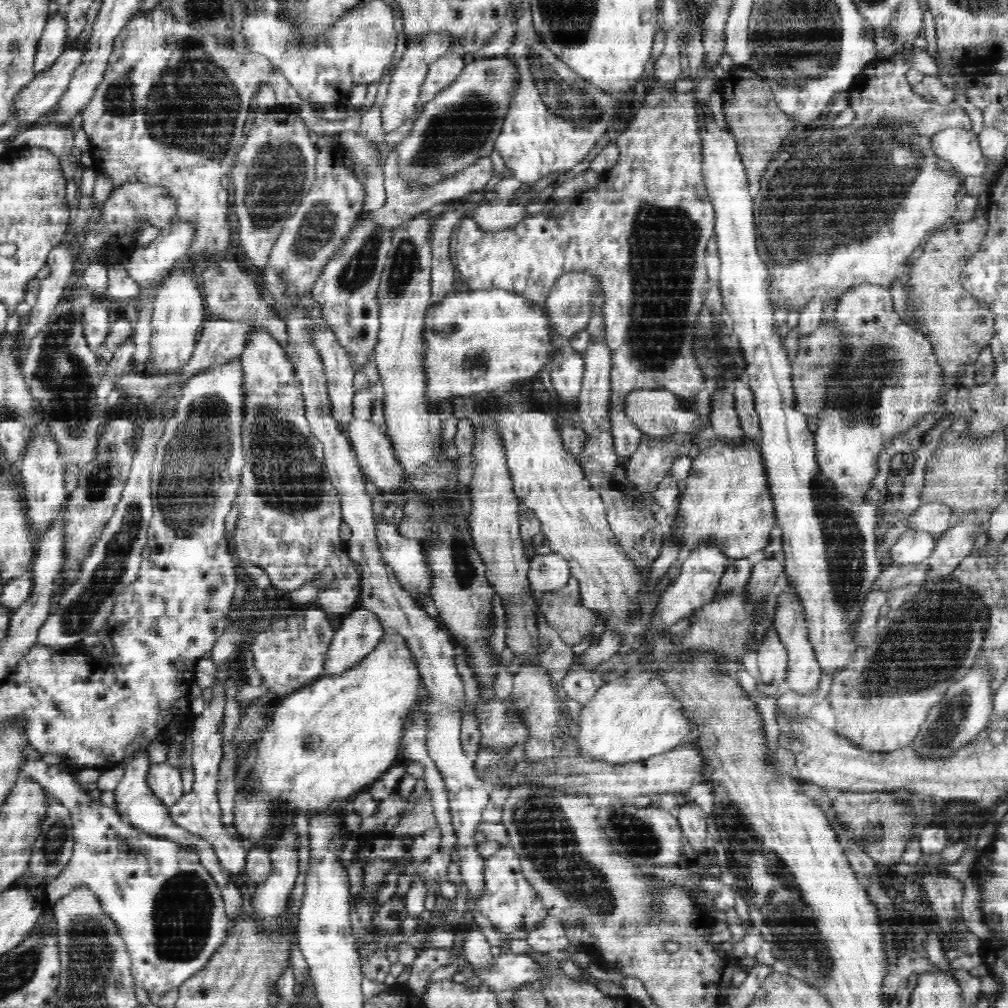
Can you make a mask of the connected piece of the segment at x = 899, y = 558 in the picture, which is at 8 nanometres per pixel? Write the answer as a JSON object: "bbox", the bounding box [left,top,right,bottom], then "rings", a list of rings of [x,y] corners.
{"bbox":[888,531,937,566],"rings":[[[906,531],[891,547],[888,560],[896,566],[924,563],[932,554],[937,538],[922,531]]]}

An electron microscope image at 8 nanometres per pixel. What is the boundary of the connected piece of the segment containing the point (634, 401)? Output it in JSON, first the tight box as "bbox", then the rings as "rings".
{"bbox":[622,389,698,436],"rings":[[[634,389],[624,392],[622,410],[638,428],[652,436],[662,436],[676,430],[696,433],[698,415],[682,409],[678,397],[660,389]]]}

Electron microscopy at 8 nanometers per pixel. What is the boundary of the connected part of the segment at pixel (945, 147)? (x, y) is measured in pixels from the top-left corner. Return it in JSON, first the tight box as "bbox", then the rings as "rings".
{"bbox":[930,126,985,176],"rings":[[[947,126],[933,134],[930,142],[937,159],[948,160],[956,176],[982,176],[985,170],[983,152],[976,133],[960,127]]]}

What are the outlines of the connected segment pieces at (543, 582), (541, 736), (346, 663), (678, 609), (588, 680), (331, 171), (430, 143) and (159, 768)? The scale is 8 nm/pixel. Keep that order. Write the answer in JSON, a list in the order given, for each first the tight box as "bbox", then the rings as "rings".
[{"bbox":[527,554,570,593],"rings":[[[538,554],[529,560],[527,579],[534,590],[544,593],[546,590],[560,588],[570,576],[569,560],[562,555]]]},{"bbox":[511,665,559,761],"rings":[[[526,665],[513,675],[513,689],[511,698],[513,698],[520,709],[524,710],[524,717],[528,721],[528,727],[532,728],[532,736],[524,748],[525,755],[532,761],[541,761],[546,757],[559,757],[554,747],[552,739],[556,736],[559,727],[559,707],[554,700],[554,691],[551,686],[550,672],[541,666]]]},{"bbox":[322,607,383,676],"rings":[[[362,607],[345,614],[324,652],[322,676],[339,675],[360,664],[383,637],[378,617]]]},{"bbox":[654,547,729,626],"rings":[[[700,547],[686,556],[679,576],[673,580],[672,586],[664,591],[659,607],[654,615],[655,626],[672,626],[680,618],[689,617],[703,606],[710,604],[717,596],[718,584],[729,565],[726,556],[712,547]]]},{"bbox":[560,669,603,703],"rings":[[[590,669],[570,670],[560,680],[562,690],[578,703],[586,703],[594,690],[603,683],[603,678]]]},{"bbox":[269,137,364,295],"rings":[[[321,137],[316,143],[319,149],[314,184],[298,208],[285,220],[269,255],[270,263],[284,273],[284,279],[294,295],[311,295],[314,283],[329,262],[333,251],[342,243],[358,214],[364,211],[364,186],[344,166],[344,147]]]},{"bbox":[396,57,516,189],"rings":[[[484,57],[466,61],[462,72],[448,86],[424,104],[421,112],[412,122],[412,129],[396,147],[396,175],[410,189],[427,189],[451,179],[458,172],[474,164],[478,159],[490,156],[495,150],[496,138],[503,127],[508,100],[516,86],[516,67],[508,57]]]},{"bbox":[146,760,184,808],"rings":[[[166,760],[150,764],[146,778],[153,796],[166,808],[174,806],[177,800],[184,797],[181,766],[175,766]]]}]

